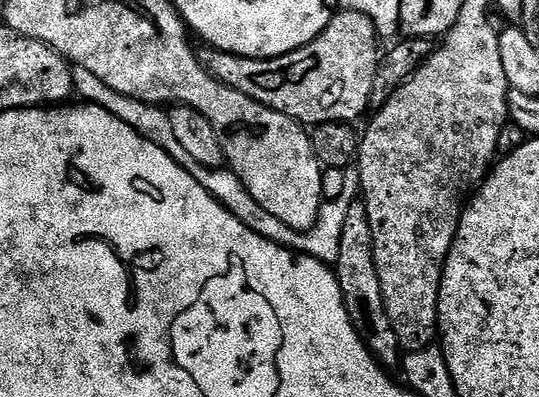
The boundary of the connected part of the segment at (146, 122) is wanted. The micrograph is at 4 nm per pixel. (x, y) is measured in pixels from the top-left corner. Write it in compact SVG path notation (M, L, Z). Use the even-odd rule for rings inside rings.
M81 65L73 68L72 88L75 96L81 102L102 107L102 111L110 111L110 115L122 119L122 123L126 123L126 127L134 127L134 131L138 131L138 135L142 135L142 139L150 139L150 143L162 147L162 151L166 151L166 155L170 155L170 159L174 159L183 169L190 171L190 175L194 175L194 179L198 179L198 183L202 183L202 187L206 187L206 191L210 191L210 195L214 195L214 199L218 199L218 203L226 206L239 221L246 223L246 227L250 227L250 231L254 231L274 243L284 245L287 249L297 253L306 253L308 256L325 263L334 263L338 259L338 247L342 243L342 227L346 227L346 215L358 197L358 189L355 184L345 185L340 198L333 201L325 200L320 206L314 227L306 233L299 233L286 227L286 223L282 223L282 219L274 219L274 215L270 215L270 211L266 211L266 207L262 207L262 203L258 203L258 199L254 199L254 195L250 195L250 191L246 191L242 179L238 179L238 175L233 173L231 169L227 167L211 169L210 167L202 167L202 163L196 162L180 146L178 139L174 139L174 131L170 128L170 119L161 106L148 105L144 101L130 99L130 95L118 95L118 91L110 91L110 87L106 87L106 83L102 83L102 79L98 79L98 75L86 71L86 67Z

